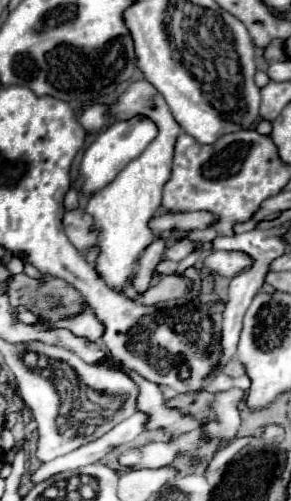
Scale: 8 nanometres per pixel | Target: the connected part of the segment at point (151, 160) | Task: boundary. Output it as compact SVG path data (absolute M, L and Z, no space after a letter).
M145 79L129 85L129 89L111 105L111 115L117 119L141 115L153 119L159 127L159 135L151 141L151 145L137 159L133 159L107 187L97 191L85 207L85 211L93 215L95 229L99 231L101 253L95 263L95 269L105 277L107 285L123 289L127 277L135 269L139 255L143 253L143 247L147 247L147 243L153 241L153 233L147 227L147 221L157 213L161 205L161 191L171 175L173 145L177 135L181 133L181 127L175 123L159 91L155 91L155 87L151 87L151 83L147 83Z

